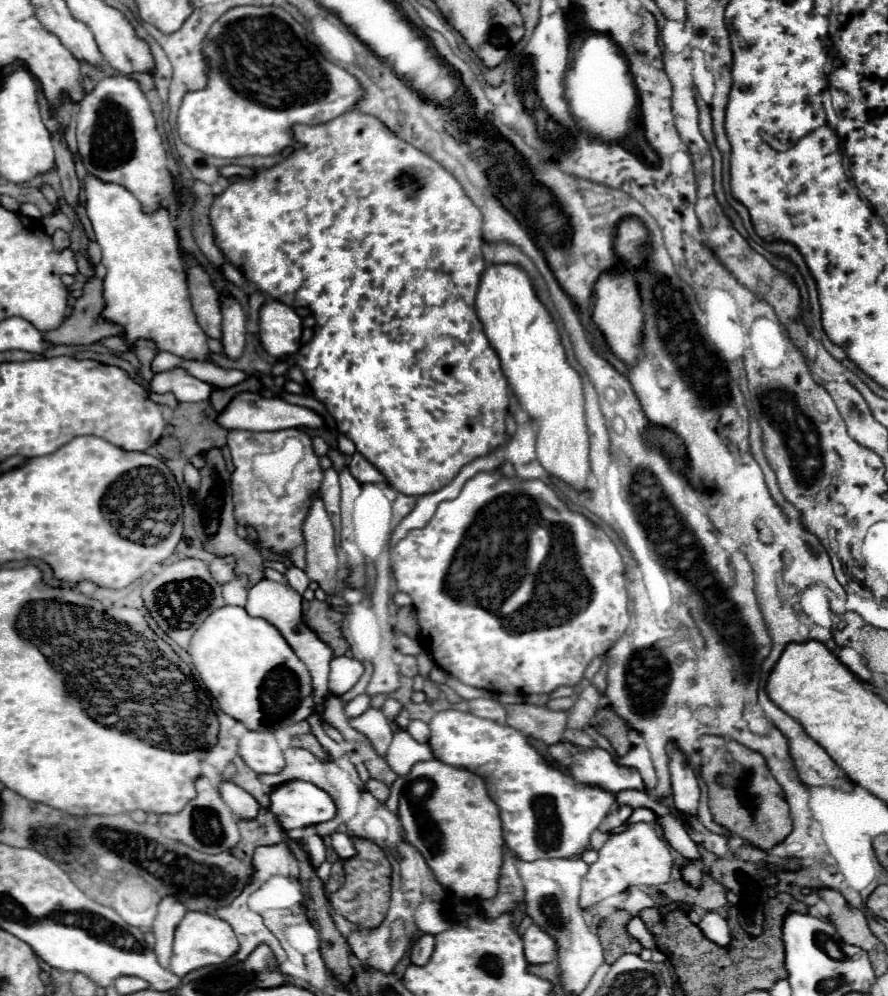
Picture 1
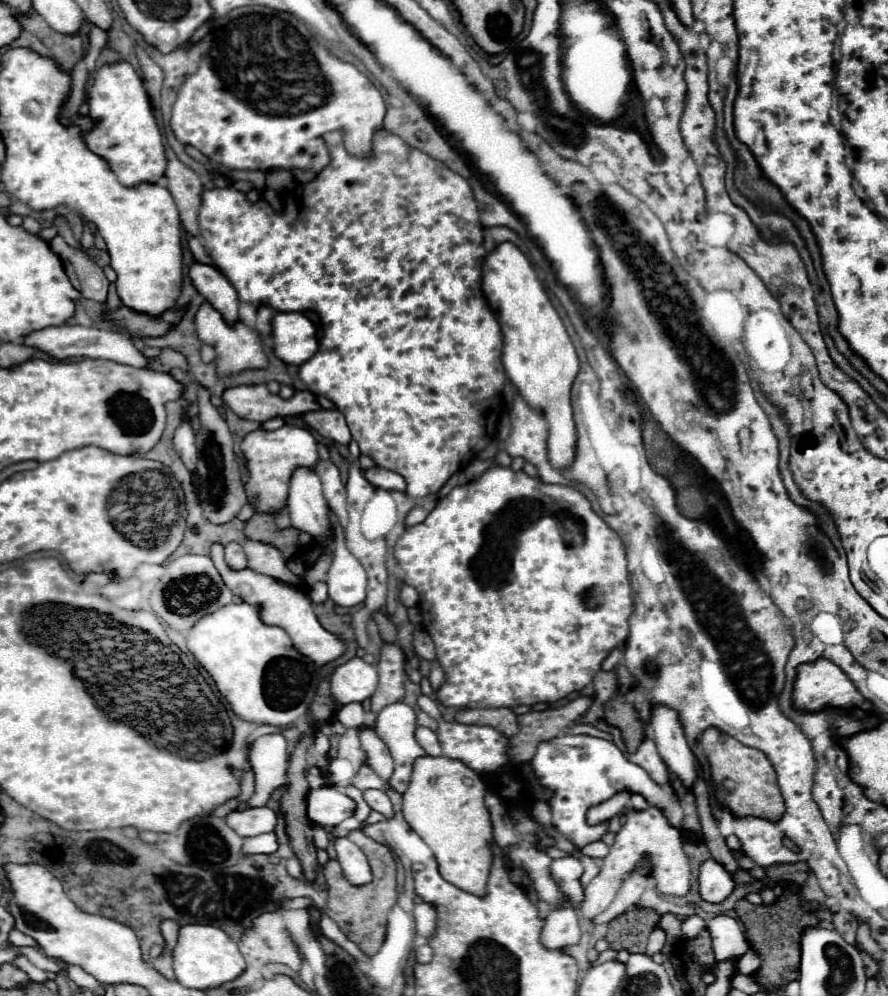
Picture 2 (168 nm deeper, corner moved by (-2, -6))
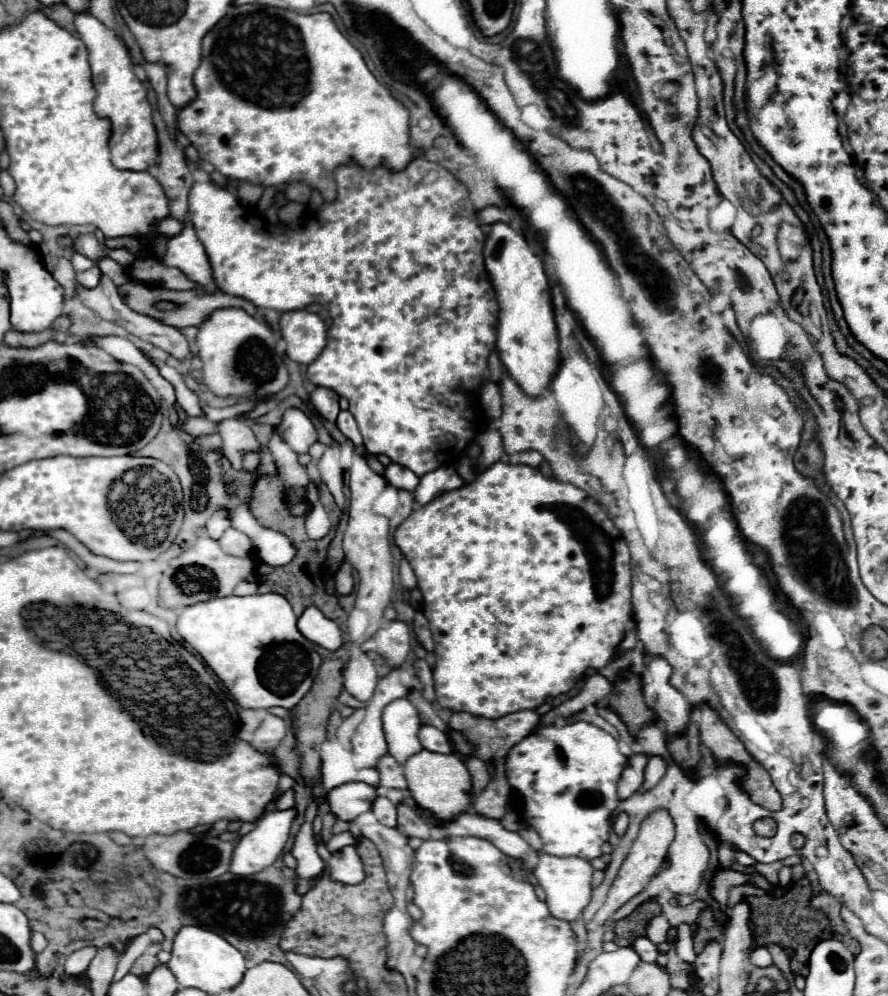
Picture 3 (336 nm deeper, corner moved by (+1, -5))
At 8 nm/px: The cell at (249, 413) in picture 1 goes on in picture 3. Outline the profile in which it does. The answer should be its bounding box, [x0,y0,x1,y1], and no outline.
[337,411,363,447]

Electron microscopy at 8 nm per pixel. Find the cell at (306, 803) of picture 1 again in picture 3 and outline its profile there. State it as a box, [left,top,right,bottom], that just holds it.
[327,783,377,821]

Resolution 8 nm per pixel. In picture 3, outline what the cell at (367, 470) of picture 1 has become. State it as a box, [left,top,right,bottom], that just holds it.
[385,463,419,491]

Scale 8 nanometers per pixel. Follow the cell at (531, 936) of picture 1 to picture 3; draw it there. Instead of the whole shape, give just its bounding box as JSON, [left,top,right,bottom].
[533,853,593,921]

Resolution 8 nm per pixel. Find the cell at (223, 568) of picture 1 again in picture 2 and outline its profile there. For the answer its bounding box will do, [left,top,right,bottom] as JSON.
[224,544,248,570]

